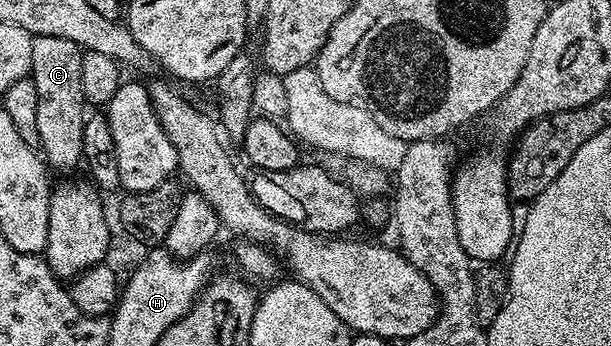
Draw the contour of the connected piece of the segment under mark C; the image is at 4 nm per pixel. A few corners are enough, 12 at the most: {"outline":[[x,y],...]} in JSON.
{"outline":[[35,36],[39,150],[56,171],[80,167],[84,51]]}

